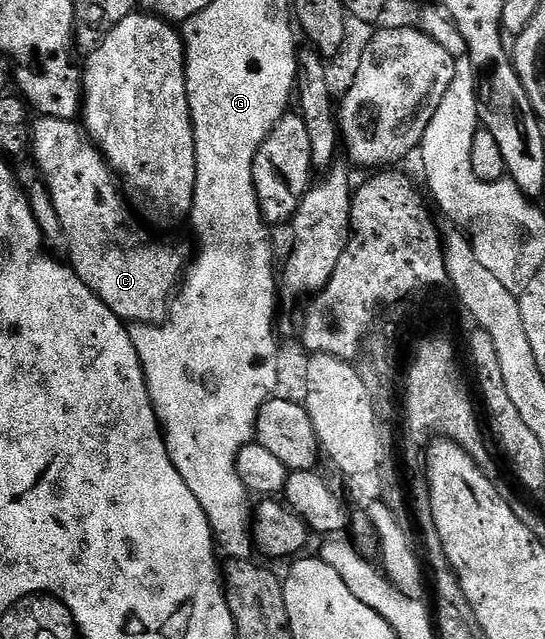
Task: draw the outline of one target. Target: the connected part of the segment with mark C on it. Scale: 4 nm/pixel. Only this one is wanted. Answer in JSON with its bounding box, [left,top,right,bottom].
[32,117,188,324]

